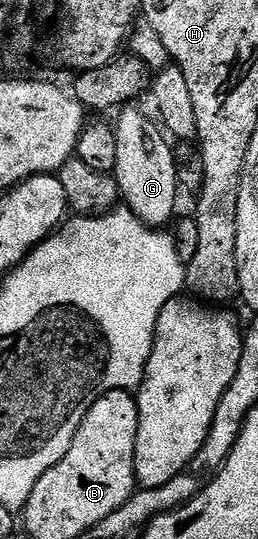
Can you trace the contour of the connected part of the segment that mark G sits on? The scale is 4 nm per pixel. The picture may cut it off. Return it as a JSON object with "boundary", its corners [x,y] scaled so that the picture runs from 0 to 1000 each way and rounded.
{"boundary":[[[539,200],[477,202],[457,215],[457,226],[442,234],[450,312],[438,327],[457,338],[469,373],[484,388],[516,393],[566,419],[655,421],[678,410],[674,388],[690,382],[690,360],[698,362],[674,271],[651,262],[632,236],[609,224],[558,215]]]}

